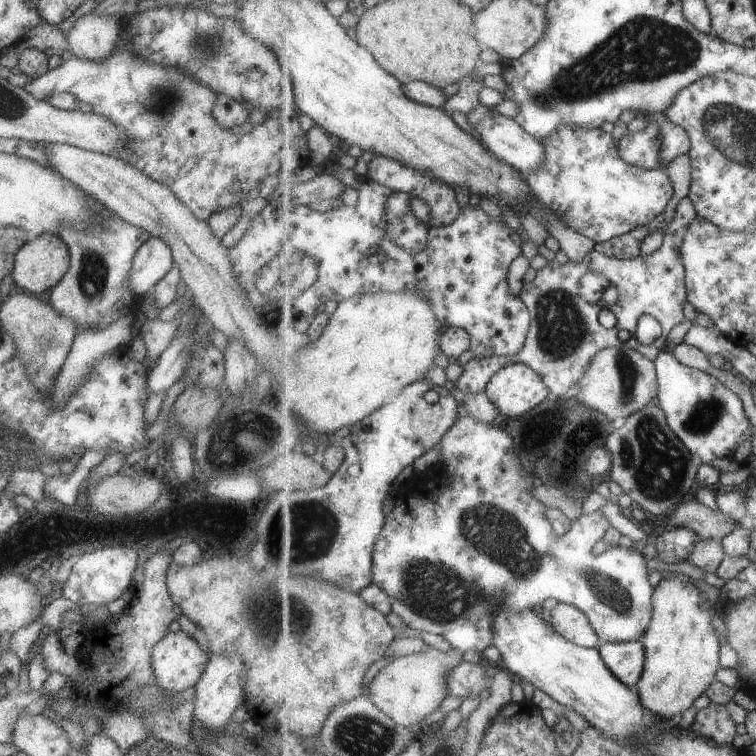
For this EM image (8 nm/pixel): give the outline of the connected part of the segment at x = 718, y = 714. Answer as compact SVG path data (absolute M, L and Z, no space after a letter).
M718 703L708 706L696 716L694 730L704 733L706 738L714 738L714 742L732 744L738 736L738 724L728 705Z

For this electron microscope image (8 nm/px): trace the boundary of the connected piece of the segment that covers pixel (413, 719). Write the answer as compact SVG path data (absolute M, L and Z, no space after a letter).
M432 646L422 652L396 659L376 675L378 678L372 684L372 700L402 726L420 728L420 722L438 712L450 698L450 674L462 662L464 652L454 648L442 652Z

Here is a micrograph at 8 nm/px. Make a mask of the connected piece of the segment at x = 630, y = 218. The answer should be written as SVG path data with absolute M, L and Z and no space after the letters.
M557 124L552 136L543 143L548 150L545 166L526 175L534 196L545 202L568 226L578 229L584 236L594 239L597 243L647 226L666 212L668 204L676 194L676 186L669 172L662 169L648 170L626 162L614 135L605 132L603 128Z

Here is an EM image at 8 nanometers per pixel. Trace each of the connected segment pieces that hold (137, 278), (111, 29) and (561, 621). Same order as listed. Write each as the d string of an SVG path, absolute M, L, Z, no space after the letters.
M151 237L134 256L127 281L129 290L144 298L174 264L170 246L159 237Z
M95 13L80 16L67 40L70 52L80 59L101 61L115 52L121 34L121 19Z
M559 602L552 611L553 625L560 634L565 635L570 642L584 647L600 647L600 635L591 618L578 606Z

